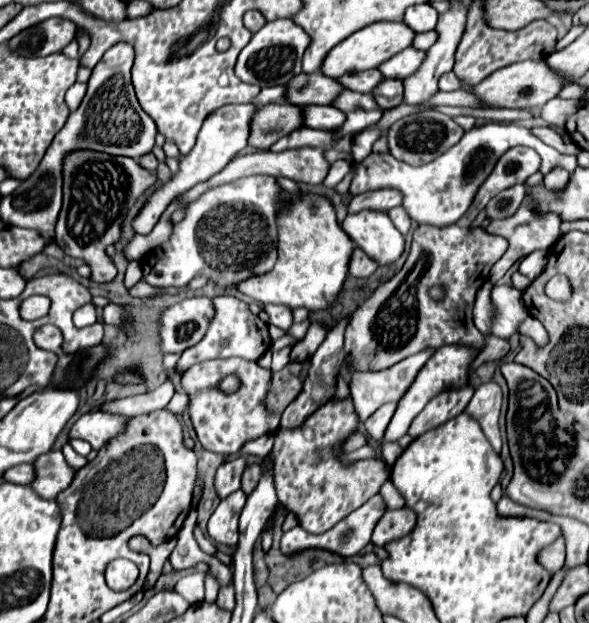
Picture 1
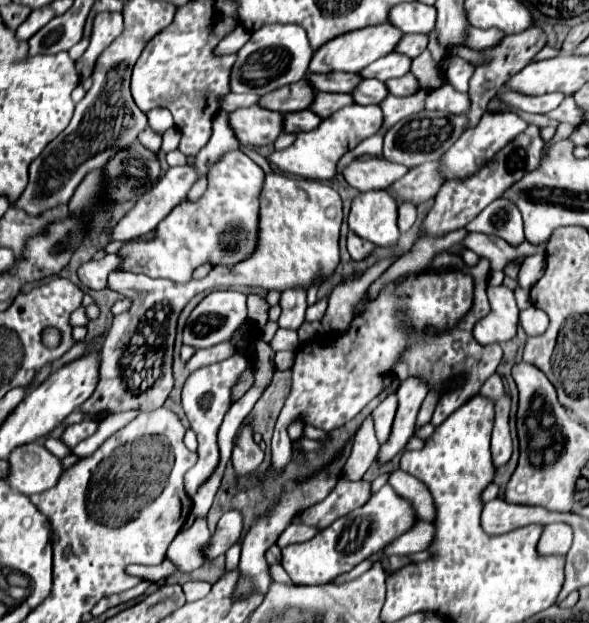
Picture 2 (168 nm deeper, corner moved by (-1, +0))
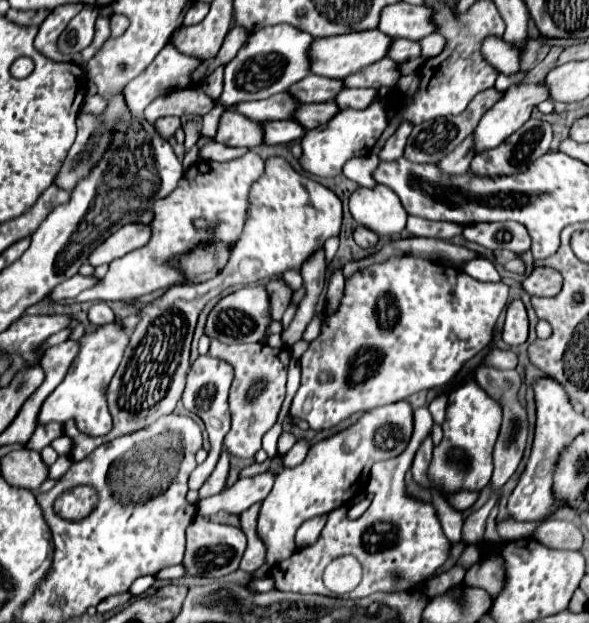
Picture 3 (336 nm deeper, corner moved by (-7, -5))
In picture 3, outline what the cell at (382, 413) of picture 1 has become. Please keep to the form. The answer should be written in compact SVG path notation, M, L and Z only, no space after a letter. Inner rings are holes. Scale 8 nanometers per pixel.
M399 400L387 406L367 410L357 424L351 428L311 446L307 458L295 468L281 468L281 458L273 460L271 468L277 472L273 490L261 502L257 534L267 548L265 562L275 566L287 560L295 550L297 528L319 514L329 514L331 510L353 500L367 482L369 470L377 460L387 460L399 456L413 432L413 408L407 400ZM365 478L365 480L363 480Z

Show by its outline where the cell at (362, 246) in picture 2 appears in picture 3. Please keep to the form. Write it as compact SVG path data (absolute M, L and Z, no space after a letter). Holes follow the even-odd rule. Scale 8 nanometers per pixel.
M357 226L355 232L353 232L353 240L357 242L357 246L369 250L369 248L373 248L377 244L377 234L367 230L365 226Z

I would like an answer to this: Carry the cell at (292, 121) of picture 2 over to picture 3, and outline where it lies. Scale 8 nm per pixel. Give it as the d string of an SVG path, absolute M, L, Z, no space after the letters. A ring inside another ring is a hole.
M275 120L263 122L265 128L265 144L289 144L299 140L305 134L305 128L297 124L297 120Z

